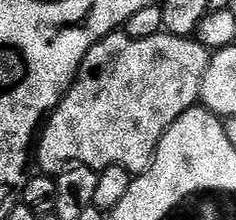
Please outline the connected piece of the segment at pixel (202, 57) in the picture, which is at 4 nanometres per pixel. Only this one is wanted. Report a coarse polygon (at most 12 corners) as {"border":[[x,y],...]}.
{"border":[[99,40],[34,148],[44,174],[145,172],[212,52]]}

